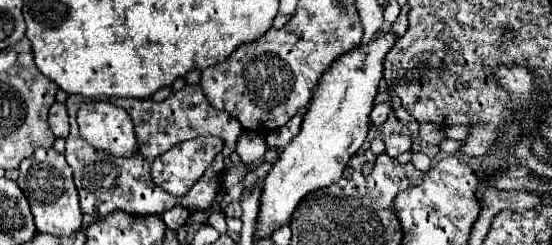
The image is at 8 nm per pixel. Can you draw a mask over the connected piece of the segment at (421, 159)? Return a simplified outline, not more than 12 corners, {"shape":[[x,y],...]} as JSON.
{"shape":[[412,152],[414,168],[420,168],[424,176],[432,168],[430,158],[422,152]]}

